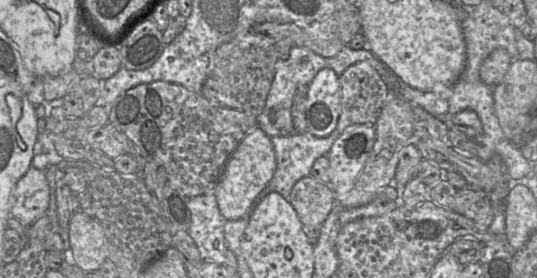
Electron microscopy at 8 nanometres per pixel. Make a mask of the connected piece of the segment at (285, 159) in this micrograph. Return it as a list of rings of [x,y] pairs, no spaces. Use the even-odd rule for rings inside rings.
[[[335,129],[326,137],[316,137],[308,131],[270,137],[276,155],[276,170],[258,200],[273,191],[288,199],[296,182],[310,176],[314,162],[327,155],[339,135]]]

